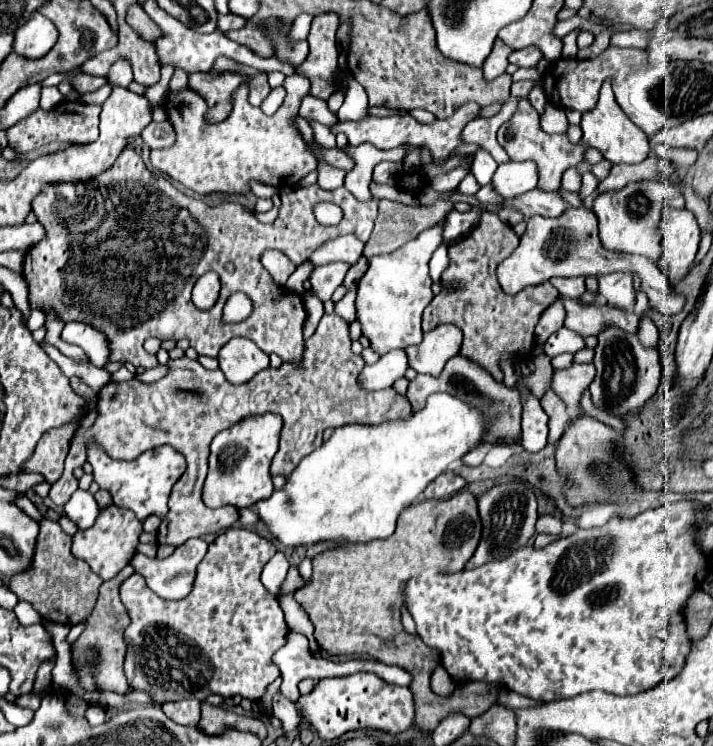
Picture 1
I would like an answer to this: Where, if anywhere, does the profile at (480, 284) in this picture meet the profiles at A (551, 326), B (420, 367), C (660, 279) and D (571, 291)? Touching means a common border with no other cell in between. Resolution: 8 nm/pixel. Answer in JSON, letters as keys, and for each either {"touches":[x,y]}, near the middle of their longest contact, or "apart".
{"A":{"touches":[540,316]},"B":{"touches":[450,324]},"C":{"touches":[500,284]},"D":{"touches":[554,287]}}

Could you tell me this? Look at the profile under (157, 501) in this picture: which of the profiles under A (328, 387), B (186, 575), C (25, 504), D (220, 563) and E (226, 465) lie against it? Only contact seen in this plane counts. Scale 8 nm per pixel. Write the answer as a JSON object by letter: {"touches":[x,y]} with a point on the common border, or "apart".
{"A":{"touches":[138,456]},"B":"apart","C":"apart","D":"apart","E":"apart"}

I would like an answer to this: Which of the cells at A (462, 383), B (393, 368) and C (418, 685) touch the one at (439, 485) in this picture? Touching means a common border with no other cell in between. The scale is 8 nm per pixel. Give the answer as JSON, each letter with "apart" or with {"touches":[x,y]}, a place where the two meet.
{"A":"apart","B":"apart","C":{"touches":[443,498]}}

